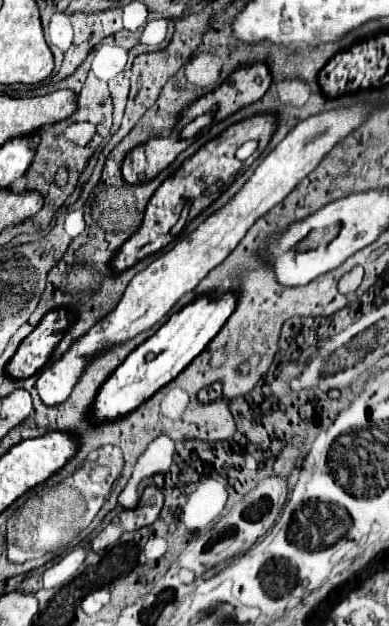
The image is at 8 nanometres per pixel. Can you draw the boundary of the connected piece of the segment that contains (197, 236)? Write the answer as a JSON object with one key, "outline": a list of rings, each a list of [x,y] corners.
{"outline":[[[365,103],[353,105],[349,109],[339,109],[339,111],[327,111],[315,117],[309,117],[301,121],[255,169],[255,173],[249,177],[249,181],[231,197],[223,207],[213,211],[195,231],[183,235],[173,249],[161,253],[151,265],[147,265],[143,271],[139,271],[127,285],[121,301],[117,307],[107,313],[99,323],[95,323],[85,335],[73,341],[73,345],[49,367],[43,369],[43,373],[37,379],[37,393],[41,401],[47,407],[63,403],[75,383],[81,379],[83,371],[87,365],[113,345],[121,345],[131,341],[133,337],[153,329],[165,315],[167,311],[179,301],[183,293],[193,291],[199,281],[213,269],[217,267],[235,247],[237,243],[245,237],[249,227],[263,217],[275,203],[285,199],[285,195],[303,179],[307,177],[323,159],[325,153],[329,153],[335,143],[345,139],[349,133],[353,133],[369,115],[369,107]]]}

